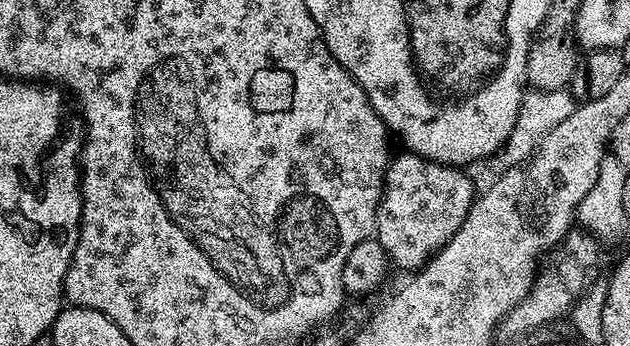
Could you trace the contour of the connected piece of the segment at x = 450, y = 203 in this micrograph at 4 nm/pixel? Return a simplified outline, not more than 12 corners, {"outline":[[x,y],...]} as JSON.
{"outline":[[403,151],[387,166],[374,236],[418,271],[465,223],[462,168]]}

